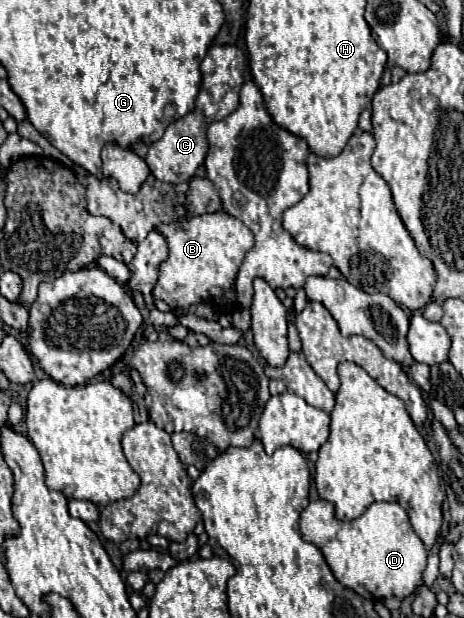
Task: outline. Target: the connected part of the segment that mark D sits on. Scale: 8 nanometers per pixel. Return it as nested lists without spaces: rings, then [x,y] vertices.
[[[316,500],[302,512],[300,532],[304,540],[322,550],[334,578],[362,598],[384,600],[396,596],[398,600],[404,600],[424,584],[422,572],[428,556],[426,546],[412,530],[404,508],[396,502],[374,502],[354,520],[336,520],[334,506]]]

